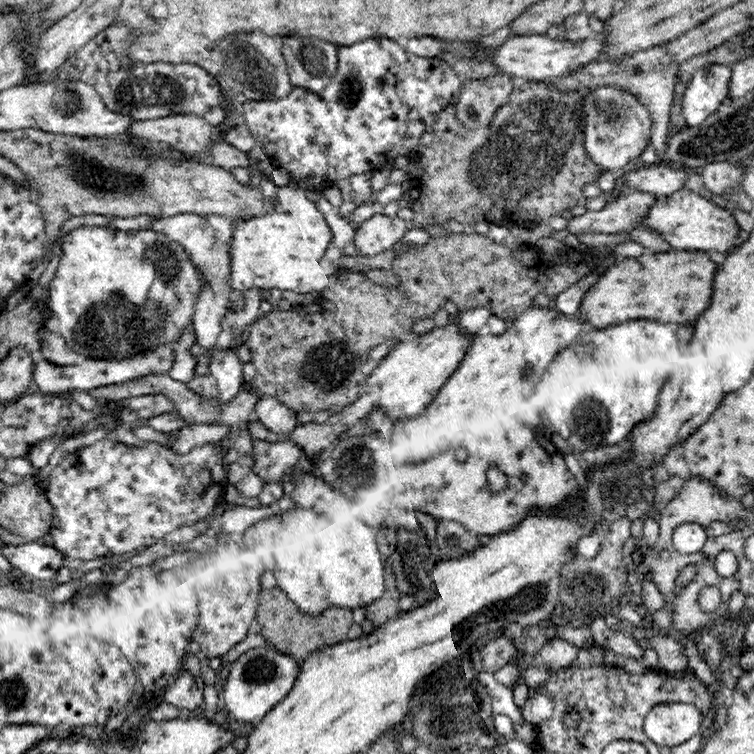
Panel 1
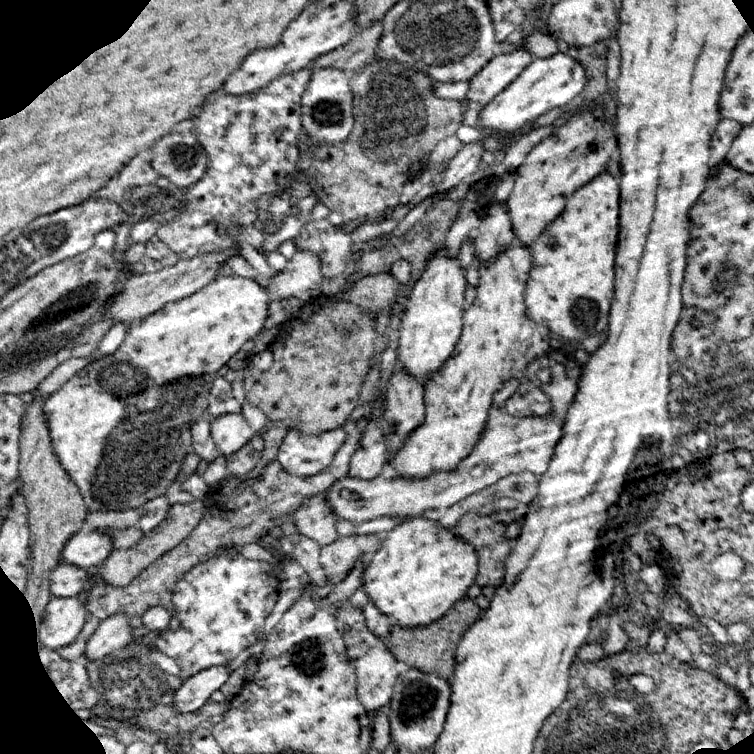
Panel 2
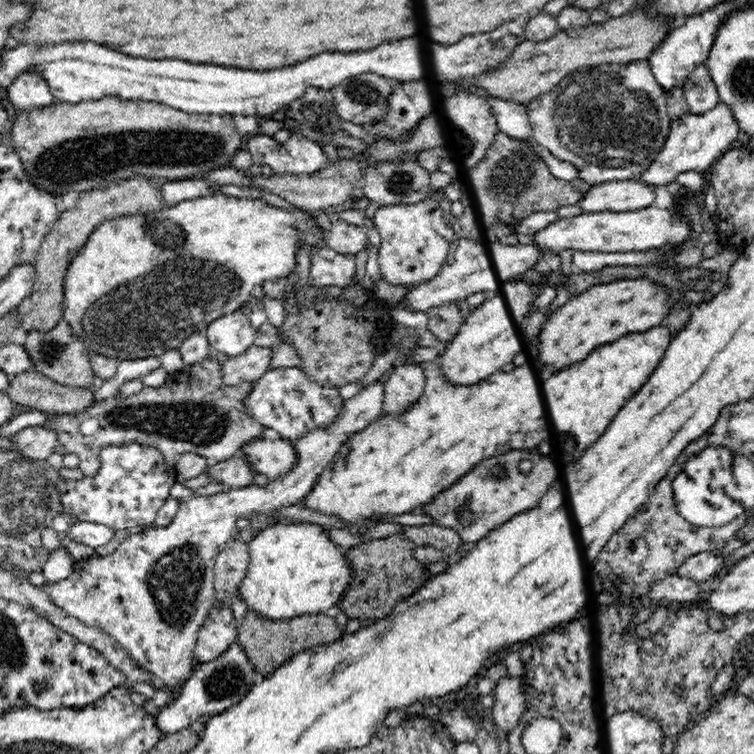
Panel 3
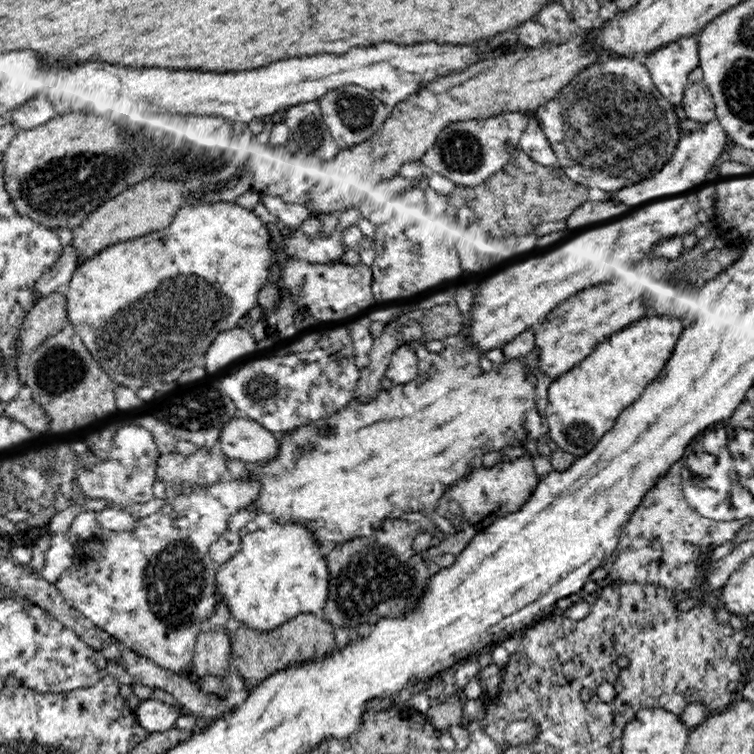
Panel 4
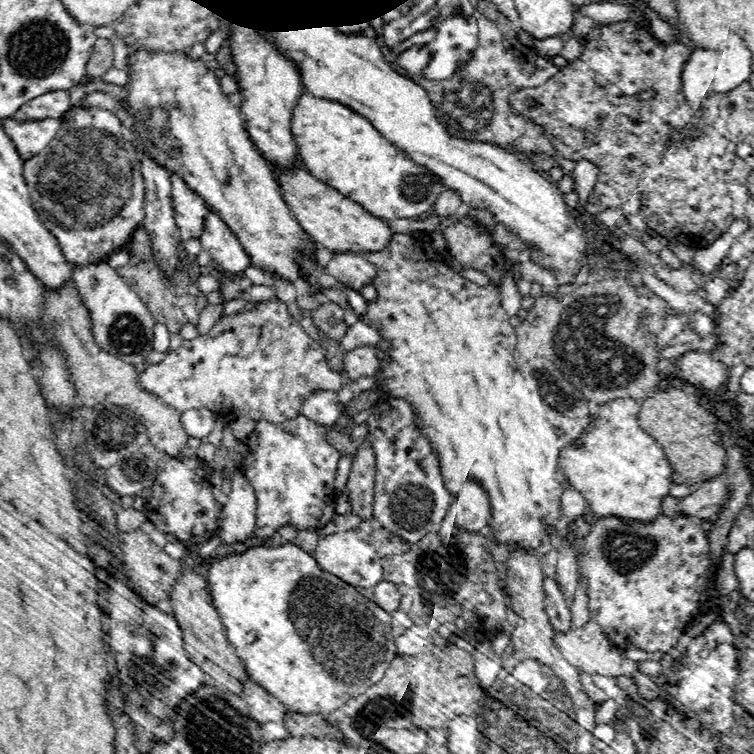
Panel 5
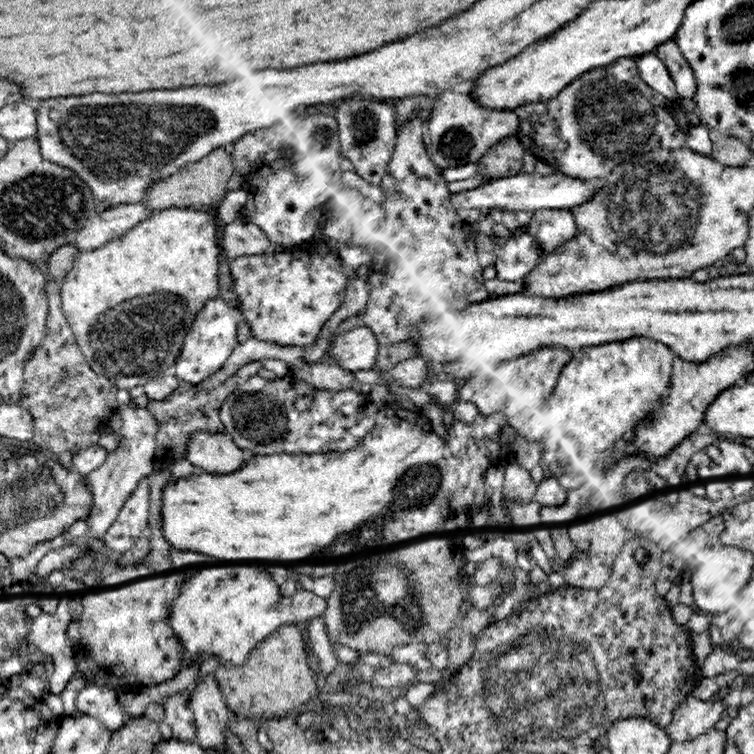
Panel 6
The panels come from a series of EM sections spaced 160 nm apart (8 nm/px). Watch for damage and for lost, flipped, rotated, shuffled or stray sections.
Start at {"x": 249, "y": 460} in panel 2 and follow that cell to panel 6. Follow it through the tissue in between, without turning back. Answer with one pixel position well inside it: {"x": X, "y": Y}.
{"x": 324, "y": 375}

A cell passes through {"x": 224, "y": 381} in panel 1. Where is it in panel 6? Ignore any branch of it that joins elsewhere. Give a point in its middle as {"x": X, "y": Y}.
{"x": 214, "y": 337}

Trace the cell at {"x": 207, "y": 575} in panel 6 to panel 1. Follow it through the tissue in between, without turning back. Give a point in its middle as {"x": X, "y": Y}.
{"x": 338, "y": 563}

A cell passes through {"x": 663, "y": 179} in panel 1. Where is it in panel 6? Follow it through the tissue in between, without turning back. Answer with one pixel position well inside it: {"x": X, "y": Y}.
{"x": 551, "y": 229}

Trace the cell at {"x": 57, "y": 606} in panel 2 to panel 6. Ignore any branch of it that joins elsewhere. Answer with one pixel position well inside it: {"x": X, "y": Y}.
{"x": 12, "y": 420}

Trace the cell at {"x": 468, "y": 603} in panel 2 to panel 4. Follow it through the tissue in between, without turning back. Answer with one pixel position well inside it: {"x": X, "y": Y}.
{"x": 308, "y": 639}

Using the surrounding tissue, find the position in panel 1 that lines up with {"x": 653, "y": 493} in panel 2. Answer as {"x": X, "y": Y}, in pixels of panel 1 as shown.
{"x": 546, "y": 611}

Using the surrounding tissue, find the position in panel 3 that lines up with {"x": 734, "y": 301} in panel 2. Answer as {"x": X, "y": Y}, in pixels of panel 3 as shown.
{"x": 706, "y": 511}

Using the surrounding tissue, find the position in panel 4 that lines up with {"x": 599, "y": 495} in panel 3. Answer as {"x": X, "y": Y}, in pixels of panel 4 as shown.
{"x": 619, "y": 485}

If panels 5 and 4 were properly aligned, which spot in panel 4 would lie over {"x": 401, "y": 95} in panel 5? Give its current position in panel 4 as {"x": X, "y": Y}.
{"x": 668, "y": 433}

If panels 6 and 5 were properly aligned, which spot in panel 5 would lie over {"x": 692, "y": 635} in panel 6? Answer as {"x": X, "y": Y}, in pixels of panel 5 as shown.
{"x": 599, "y": 45}

